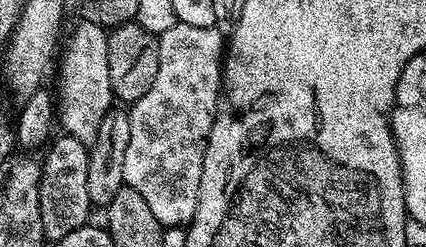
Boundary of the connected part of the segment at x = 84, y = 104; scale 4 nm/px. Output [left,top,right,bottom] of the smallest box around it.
[56,26,115,146]

